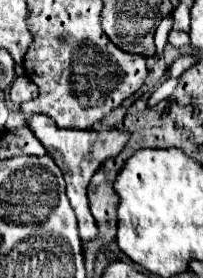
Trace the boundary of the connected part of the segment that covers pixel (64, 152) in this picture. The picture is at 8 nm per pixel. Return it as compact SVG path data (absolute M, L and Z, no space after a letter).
M42 115L34 117L34 121L30 121L28 127L38 137L38 141L46 147L46 151L52 155L52 159L56 161L60 171L64 173L66 195L78 217L78 229L80 229L82 243L88 243L90 239L94 239L98 235L98 229L94 229L94 217L90 217L90 209L86 205L86 185L90 183L90 177L98 171L98 165L102 165L102 161L106 157L114 157L126 147L130 133L122 131L122 129L110 129L110 131L58 129L58 127L54 127L54 121L50 121L48 117L42 117Z

